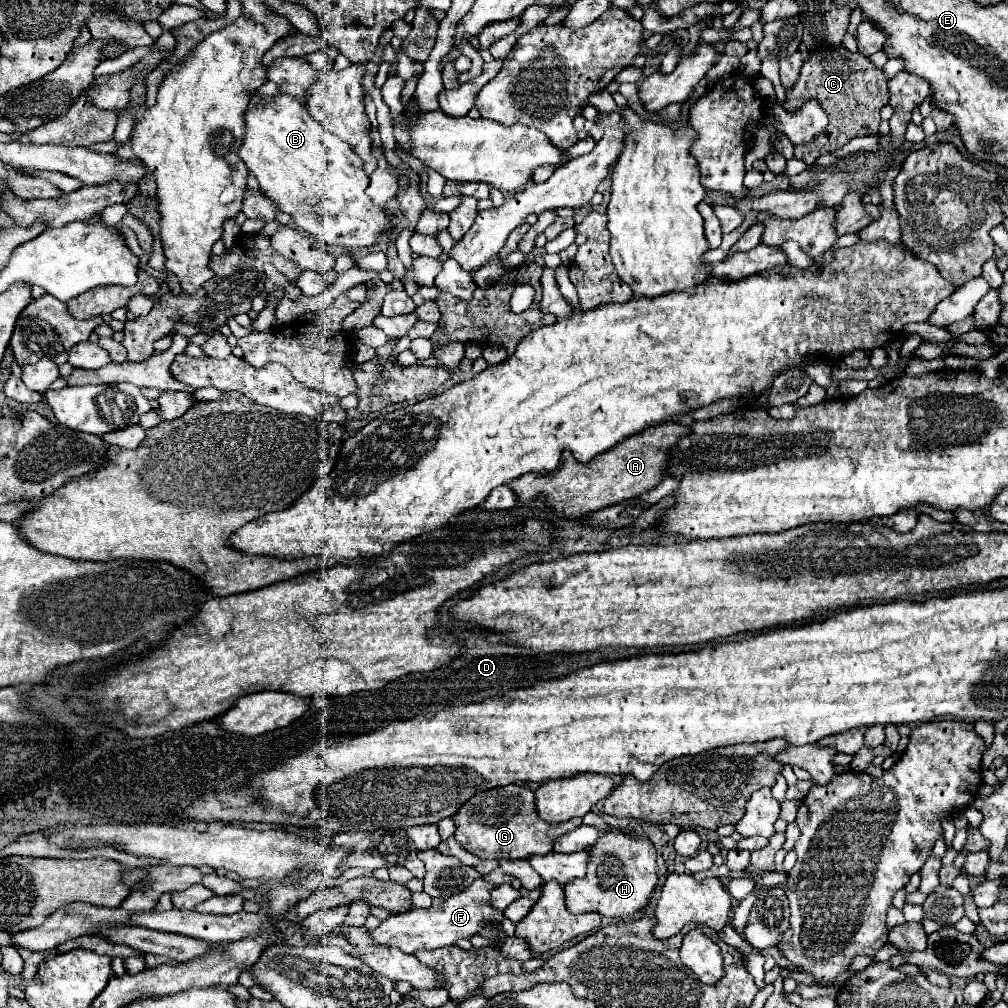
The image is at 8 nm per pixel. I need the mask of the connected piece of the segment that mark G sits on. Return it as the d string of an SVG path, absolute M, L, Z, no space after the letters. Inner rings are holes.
M509 784L501 788L493 788L489 792L481 792L473 796L467 804L461 806L457 816L455 838L457 842L469 850L471 854L487 860L527 860L529 856L549 854L559 836L581 826L581 818L573 818L567 822L545 822L539 818L535 808L533 792L521 784Z

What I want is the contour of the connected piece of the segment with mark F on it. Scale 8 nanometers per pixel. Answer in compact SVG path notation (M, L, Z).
M479 878L475 880L465 892L459 892L449 898L433 900L431 908L425 910L409 910L403 914L391 914L387 920L383 920L375 930L371 930L373 940L385 946L395 946L405 954L413 954L415 950L435 950L443 946L453 946L457 940L473 938L481 932L483 926L493 926L503 922L503 912L497 912L491 906L489 892L493 890L493 884Z

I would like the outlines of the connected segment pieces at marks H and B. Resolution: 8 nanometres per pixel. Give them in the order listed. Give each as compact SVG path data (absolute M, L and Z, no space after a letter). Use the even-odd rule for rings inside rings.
M609 832L603 834L589 852L593 852L593 860L589 862L587 876L571 880L565 886L569 912L597 912L607 918L625 918L647 906L657 886L657 854L649 838L633 838L627 832Z
M279 94L273 104L267 104L263 108L253 108L245 116L245 140L239 148L241 160L247 164L247 170L257 178L261 190L275 200L277 208L281 212L291 214L295 224L321 240L329 246L343 246L343 248L369 248L377 244L385 230L391 228L395 222L393 212L379 208L371 202L371 198L365 194L365 188L369 184L369 176L363 170L361 158L345 144L343 140L337 140L337 136L329 136L313 120L313 116L307 112L305 104L299 100L293 100L293 96Z

